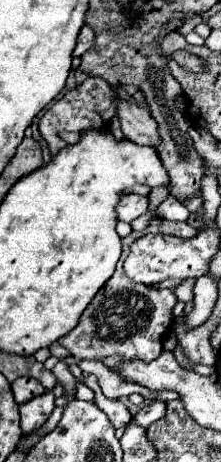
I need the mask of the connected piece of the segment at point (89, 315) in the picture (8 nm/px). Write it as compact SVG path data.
M163 217L153 219L145 231L133 231L131 235L122 238L123 251L117 263L117 271L113 277L97 291L93 301L83 311L77 327L69 331L59 343L77 359L89 361L103 361L105 357L119 355L122 361L116 365L115 370L129 361L143 361L149 363L157 359L163 351L163 333L173 325L173 307L177 303L173 289L155 289L151 285L135 283L125 275L123 263L130 253L131 244L139 239L143 233L167 233L177 237L195 237L197 229L189 223L175 223Z

